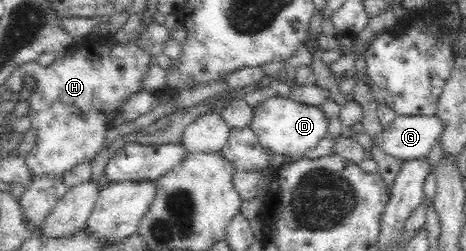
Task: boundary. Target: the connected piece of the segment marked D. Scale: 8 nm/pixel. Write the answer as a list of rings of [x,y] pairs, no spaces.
[[[274,97],[266,99],[253,111],[250,128],[263,148],[278,155],[292,158],[304,155],[308,151],[312,152],[328,134],[330,121],[322,107],[298,103],[289,98]]]

